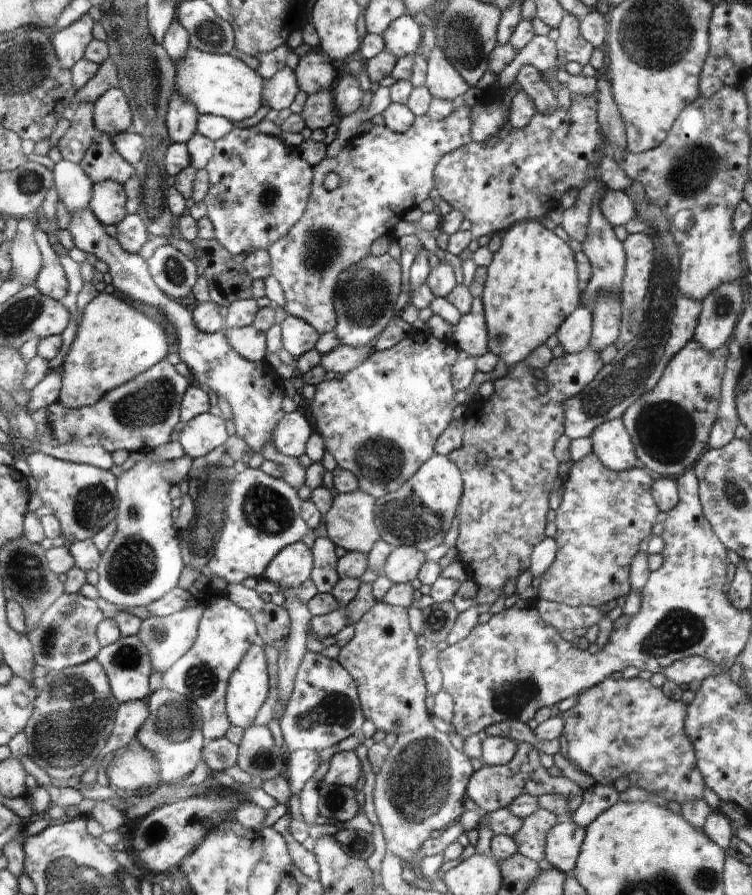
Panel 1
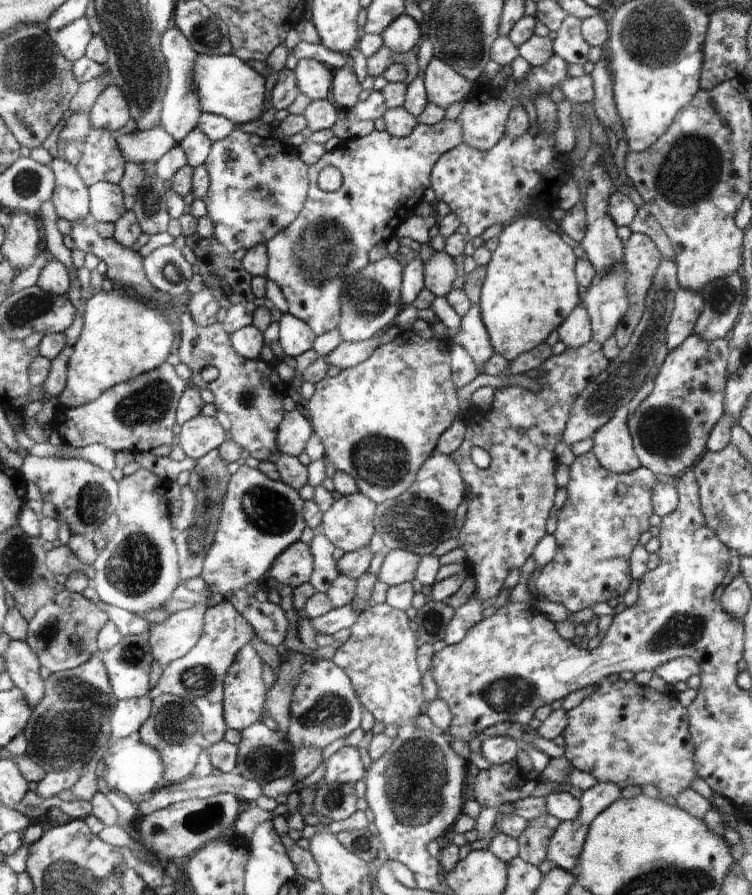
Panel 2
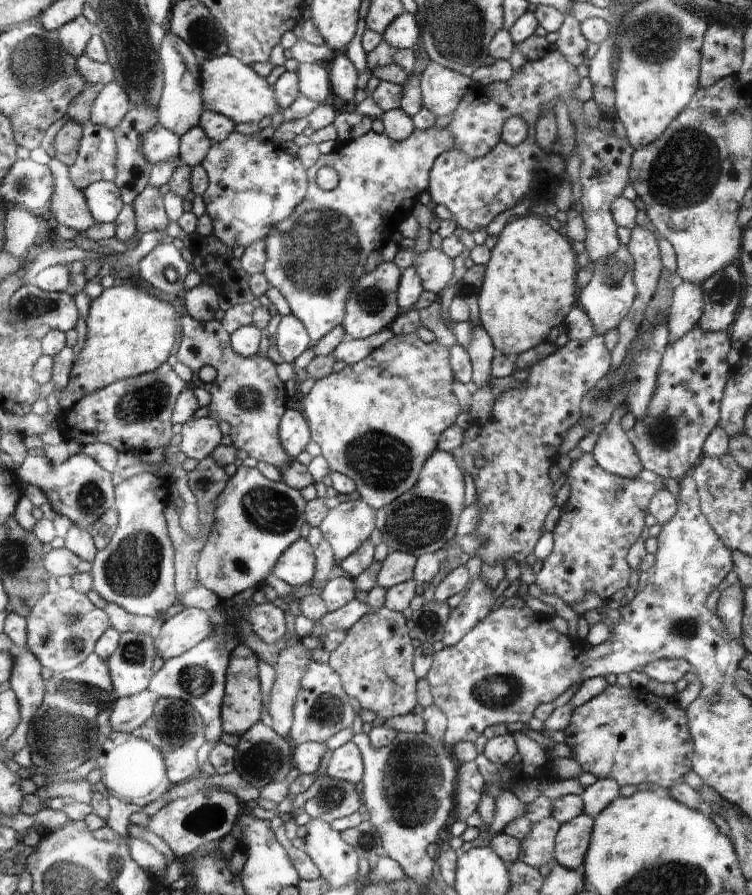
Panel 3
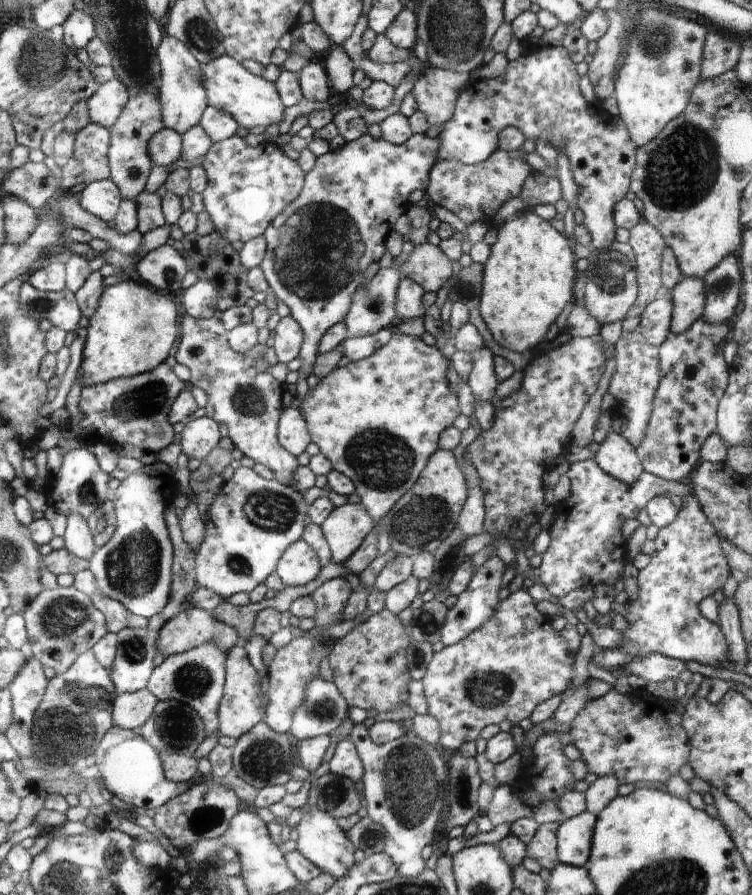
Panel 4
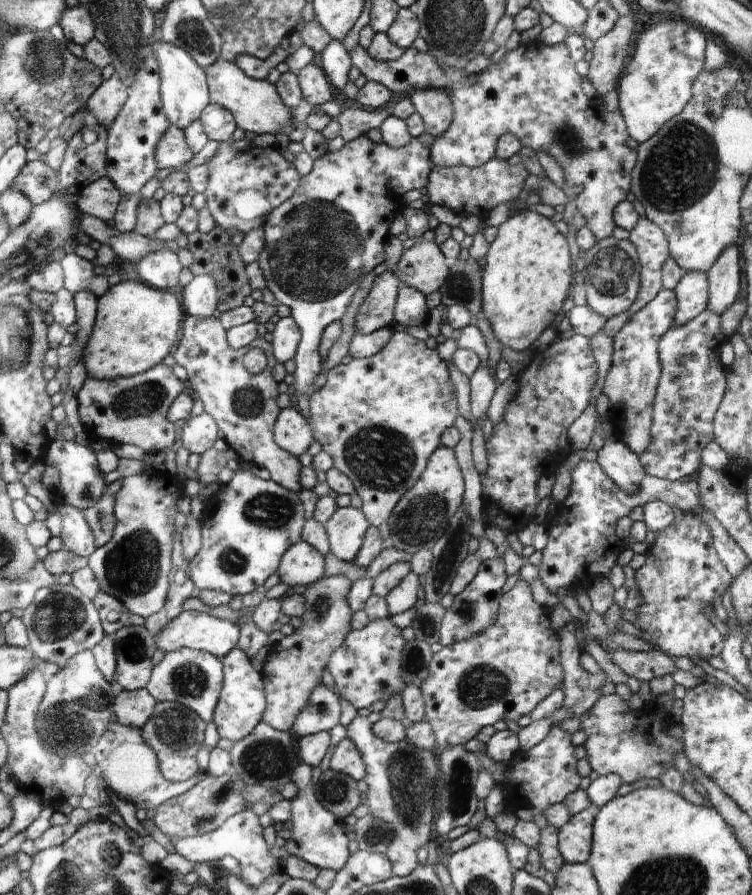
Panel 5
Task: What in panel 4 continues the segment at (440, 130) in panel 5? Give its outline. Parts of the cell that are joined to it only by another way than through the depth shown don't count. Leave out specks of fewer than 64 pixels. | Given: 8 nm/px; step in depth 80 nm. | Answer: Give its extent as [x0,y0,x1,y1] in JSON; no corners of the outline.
[412,65,469,127]

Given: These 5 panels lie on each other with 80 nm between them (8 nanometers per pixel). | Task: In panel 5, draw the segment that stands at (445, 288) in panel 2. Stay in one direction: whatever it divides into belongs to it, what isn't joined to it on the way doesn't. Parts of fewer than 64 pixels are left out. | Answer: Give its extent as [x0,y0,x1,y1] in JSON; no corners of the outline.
[394,241,449,295]

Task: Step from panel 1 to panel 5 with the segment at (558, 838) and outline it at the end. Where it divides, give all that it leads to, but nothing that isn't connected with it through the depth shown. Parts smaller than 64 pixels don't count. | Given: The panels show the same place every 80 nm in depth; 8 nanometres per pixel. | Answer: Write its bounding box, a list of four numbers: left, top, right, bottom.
[559,810,593,863]

